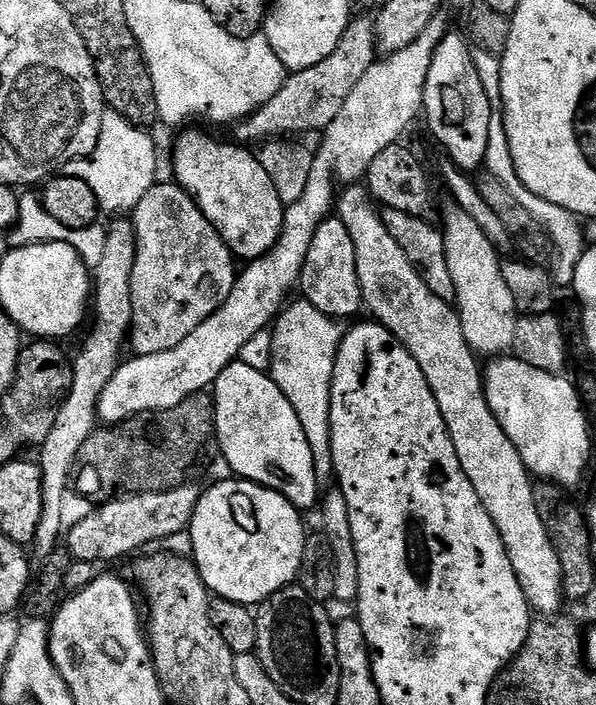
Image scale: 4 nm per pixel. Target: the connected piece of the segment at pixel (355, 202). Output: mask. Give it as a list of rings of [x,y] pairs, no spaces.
[[[356,182],[339,193],[334,205],[335,215],[340,217],[350,234],[350,242],[354,242],[354,258],[358,262],[358,282],[365,309],[372,311],[371,319],[382,325],[402,347],[418,362],[418,370],[426,378],[430,390],[434,394],[434,402],[438,402],[438,410],[442,410],[442,422],[446,422],[446,430],[450,434],[450,442],[454,442],[454,450],[458,454],[458,462],[462,462],[462,470],[466,478],[470,478],[470,486],[474,486],[474,494],[486,506],[486,514],[494,518],[494,526],[498,526],[498,534],[506,546],[506,554],[510,558],[510,566],[514,566],[514,574],[518,578],[518,586],[522,586],[522,594],[526,594],[529,609],[536,614],[556,614],[561,611],[560,603],[566,597],[562,586],[562,570],[558,566],[558,556],[550,546],[550,538],[546,538],[546,526],[538,514],[538,506],[534,502],[534,480],[528,468],[522,462],[514,442],[506,438],[506,430],[494,418],[494,410],[490,410],[490,402],[484,389],[484,373],[481,361],[471,346],[466,342],[466,334],[462,334],[460,314],[449,301],[430,294],[430,286],[420,277],[420,272],[402,254],[402,246],[390,238],[386,231],[381,209],[372,198],[363,183]]]

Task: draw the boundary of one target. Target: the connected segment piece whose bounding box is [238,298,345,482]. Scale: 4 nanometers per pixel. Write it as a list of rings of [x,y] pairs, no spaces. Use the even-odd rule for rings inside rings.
[[[303,298],[297,304],[289,303],[281,311],[271,325],[270,332],[255,334],[239,354],[244,364],[260,371],[270,368],[273,382],[290,398],[290,406],[294,406],[294,414],[298,414],[298,422],[302,422],[302,430],[306,430],[306,442],[310,442],[310,454],[314,454],[316,479],[326,481],[332,471],[332,443],[330,442],[330,390],[334,362],[344,338],[345,329],[340,328],[339,319],[322,314]],[[272,332],[272,340],[269,334]],[[272,358],[272,368],[269,366]]]

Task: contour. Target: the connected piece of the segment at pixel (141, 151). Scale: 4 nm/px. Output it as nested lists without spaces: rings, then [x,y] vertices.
[[[106,110],[102,114],[102,130],[98,138],[98,146],[91,156],[79,160],[71,160],[63,165],[65,176],[77,176],[94,190],[100,203],[101,213],[128,214],[146,198],[146,194],[158,183],[156,176],[156,144],[147,136],[145,129],[139,124],[131,124],[122,114]]]

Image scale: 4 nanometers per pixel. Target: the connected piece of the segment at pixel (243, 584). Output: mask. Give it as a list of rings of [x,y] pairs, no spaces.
[[[231,479],[201,491],[190,525],[190,556],[212,596],[258,606],[299,577],[306,539],[303,515],[282,494],[249,480]]]

